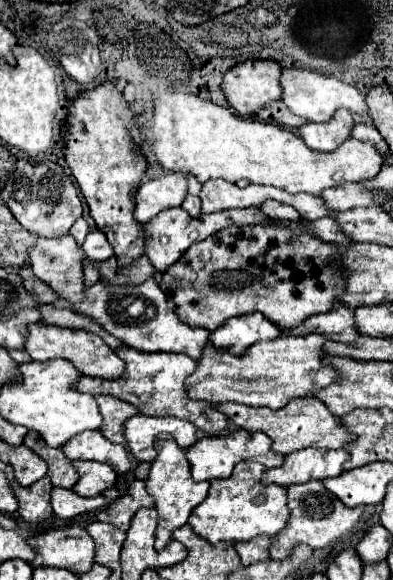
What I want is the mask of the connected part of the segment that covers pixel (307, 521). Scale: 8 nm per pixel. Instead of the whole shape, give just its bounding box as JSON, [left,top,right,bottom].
[270,480,364,560]

